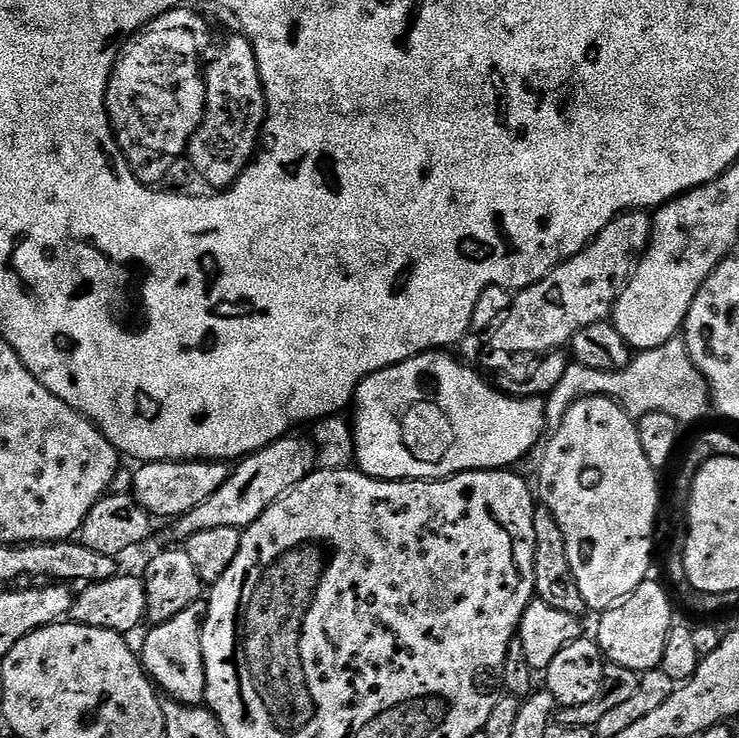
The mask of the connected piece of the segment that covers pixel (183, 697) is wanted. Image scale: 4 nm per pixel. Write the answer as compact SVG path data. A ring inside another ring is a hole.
M203 599L195 600L182 614L174 614L166 622L149 627L144 636L144 645L138 648L140 663L167 699L177 700L185 706L200 706L205 703L206 666L202 658L202 634L204 618L208 614L207 603Z

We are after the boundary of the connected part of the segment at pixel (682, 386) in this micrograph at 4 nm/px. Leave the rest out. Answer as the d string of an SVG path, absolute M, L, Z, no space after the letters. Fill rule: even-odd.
M680 338L667 340L657 348L637 351L632 361L617 372L590 370L590 366L569 362L566 374L562 374L558 386L554 386L554 390L546 397L548 428L557 428L562 418L566 418L566 410L570 410L574 402L587 396L609 396L633 418L655 412L670 414L670 418L674 418L682 426L696 424L710 412L708 384L698 366L694 366L684 341Z

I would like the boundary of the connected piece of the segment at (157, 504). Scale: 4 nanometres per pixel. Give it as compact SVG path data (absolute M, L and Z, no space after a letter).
M153 460L139 465L132 476L130 494L153 518L185 516L194 506L202 506L210 494L226 482L230 468L218 460Z

